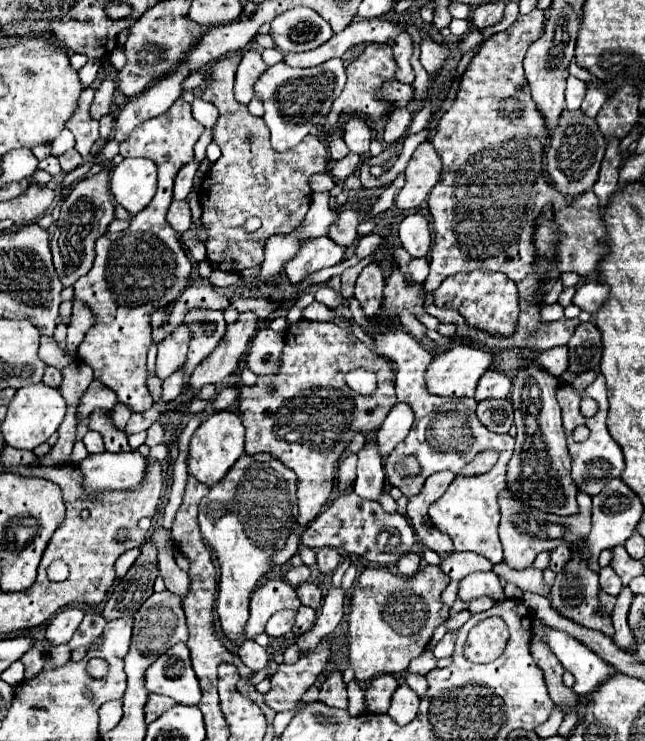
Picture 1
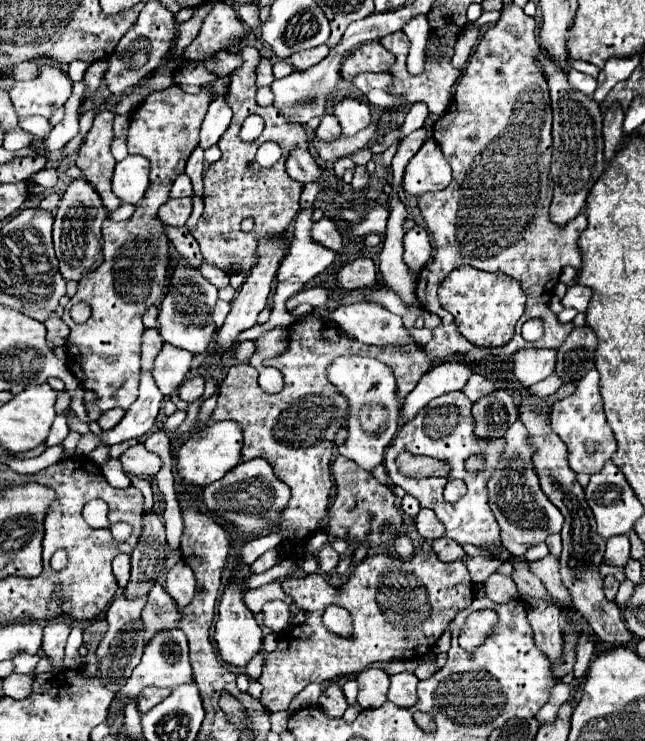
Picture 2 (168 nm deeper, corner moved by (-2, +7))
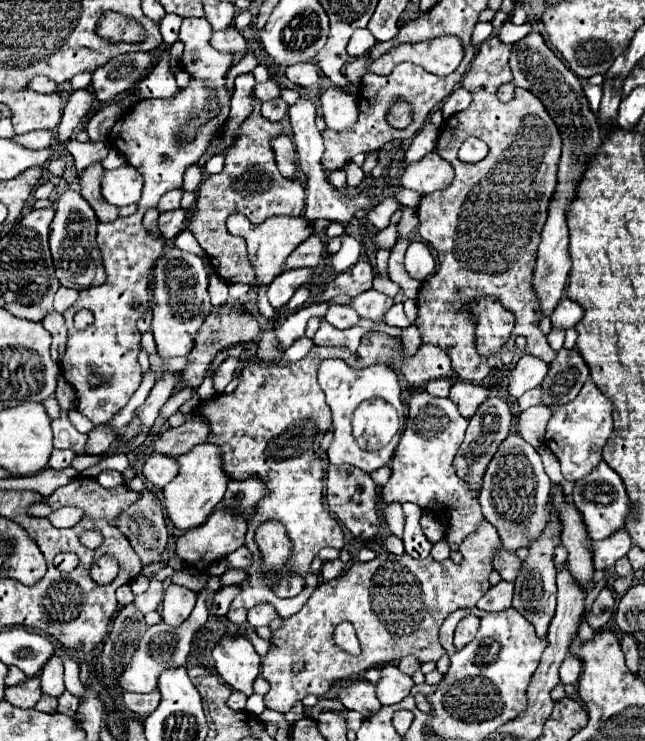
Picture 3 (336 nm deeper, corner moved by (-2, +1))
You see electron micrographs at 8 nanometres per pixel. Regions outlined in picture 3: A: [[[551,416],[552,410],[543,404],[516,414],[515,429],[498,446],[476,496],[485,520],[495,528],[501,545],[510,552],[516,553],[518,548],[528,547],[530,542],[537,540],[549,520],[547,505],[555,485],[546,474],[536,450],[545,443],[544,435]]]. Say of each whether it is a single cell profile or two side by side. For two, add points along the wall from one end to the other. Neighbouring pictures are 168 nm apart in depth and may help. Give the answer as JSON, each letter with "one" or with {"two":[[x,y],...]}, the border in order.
{"A":{"two":[[515,428],[525,439],[536,449]]}}

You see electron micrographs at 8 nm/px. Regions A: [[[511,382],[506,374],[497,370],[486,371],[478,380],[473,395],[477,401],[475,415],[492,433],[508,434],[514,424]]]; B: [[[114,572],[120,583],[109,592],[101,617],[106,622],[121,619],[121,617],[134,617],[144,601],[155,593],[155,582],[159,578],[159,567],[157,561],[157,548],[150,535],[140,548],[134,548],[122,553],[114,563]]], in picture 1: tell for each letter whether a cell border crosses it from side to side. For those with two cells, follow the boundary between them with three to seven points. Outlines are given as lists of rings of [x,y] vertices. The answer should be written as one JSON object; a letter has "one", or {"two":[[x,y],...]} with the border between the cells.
{"A":{"two":[[509,398],[489,398],[477,402]]},"B":{"two":[[139,548],[139,552],[121,580]]}}

